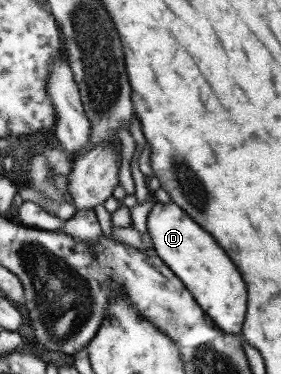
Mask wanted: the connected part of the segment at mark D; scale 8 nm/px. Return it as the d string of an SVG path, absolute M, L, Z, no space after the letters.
M171 201L167 204L153 202L147 214L146 228L153 246L152 253L180 279L206 316L222 332L240 335L246 312L246 286L234 264L212 240L212 236L194 224L194 220L190 220Z

